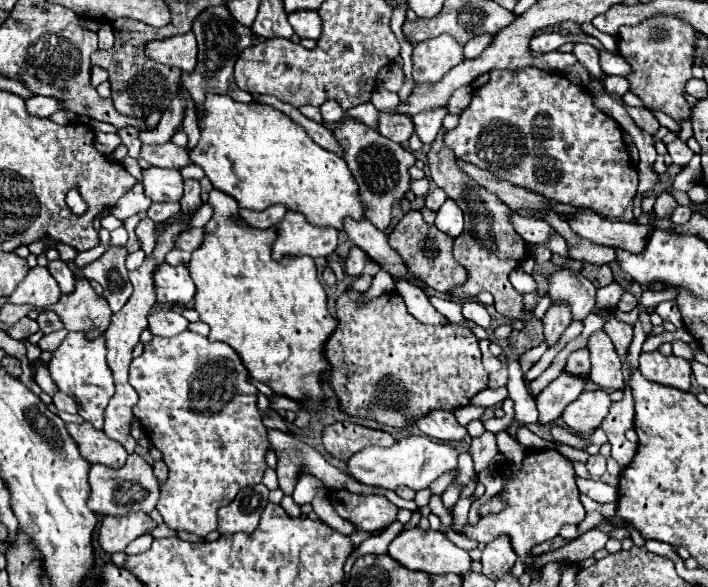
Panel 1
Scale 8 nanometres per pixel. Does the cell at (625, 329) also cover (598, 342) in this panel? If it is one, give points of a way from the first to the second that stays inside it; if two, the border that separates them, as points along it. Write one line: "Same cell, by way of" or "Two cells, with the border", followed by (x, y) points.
Two cells, with the border (603, 328), (605, 329), (606, 335), (609, 335), (609, 338), (613, 341), (614, 347), (617, 349), (617, 354), (620, 356), (620, 359), (622, 361)

